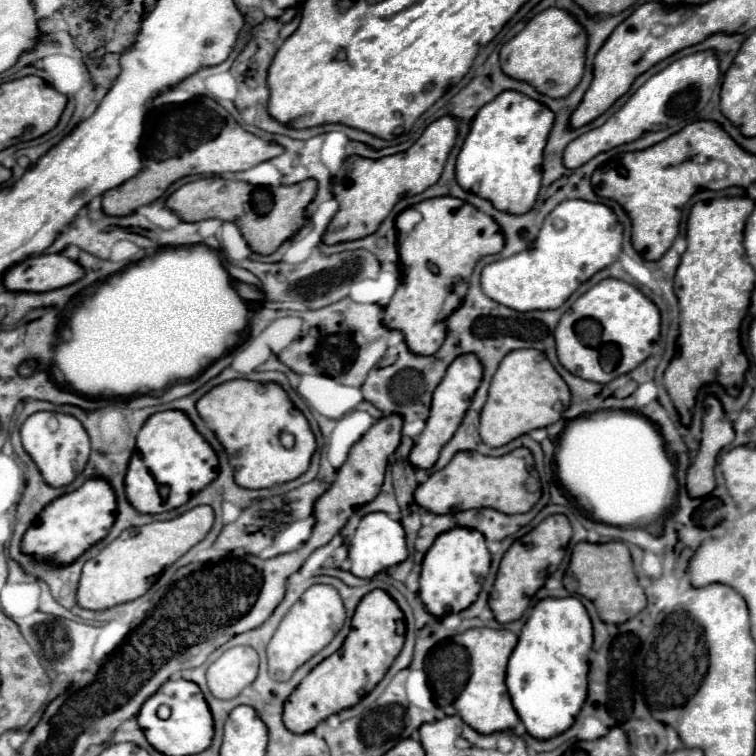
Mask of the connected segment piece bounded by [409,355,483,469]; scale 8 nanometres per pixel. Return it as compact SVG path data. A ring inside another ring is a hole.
M461 355L461 357L457 357L449 365L447 375L441 379L439 387L433 391L431 409L429 409L429 417L425 421L425 429L415 439L415 445L413 445L411 453L409 453L409 459L411 459L411 465L413 467L417 467L417 469L429 469L429 467L433 467L433 463L439 457L441 447L457 431L457 427L459 427L459 423L461 423L467 407L469 407L469 399L473 397L475 389L481 383L481 377L483 377L483 367L481 367L481 363L479 363L479 359L475 355Z

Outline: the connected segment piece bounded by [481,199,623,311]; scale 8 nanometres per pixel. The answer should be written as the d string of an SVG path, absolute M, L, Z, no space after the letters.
M581 199L563 201L547 215L539 237L529 249L489 263L481 271L483 293L515 311L557 309L581 283L621 255L621 239L623 227L609 207Z

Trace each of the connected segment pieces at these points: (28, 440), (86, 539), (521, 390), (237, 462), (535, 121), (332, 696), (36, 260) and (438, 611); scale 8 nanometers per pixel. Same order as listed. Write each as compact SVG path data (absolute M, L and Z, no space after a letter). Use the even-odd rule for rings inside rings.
M33 413L21 427L21 443L23 449L31 455L35 465L39 467L39 473L43 475L43 481L49 487L65 487L75 481L75 477L83 471L89 459L89 435L85 433L83 425L69 415L63 413Z
M89 479L87 483L83 483L77 491L71 491L69 495L63 495L55 501L51 501L39 515L39 519L27 529L25 537L23 537L23 553L25 555L35 555L35 559L55 559L55 563L73 563L79 555L83 555L83 551L87 551L89 547L93 547L95 543L99 543L111 529L113 521L115 521L115 493L111 489L111 485L105 479Z
M517 349L503 357L489 387L487 403L481 411L479 433L489 447L503 447L533 429L553 425L571 403L571 393L549 359L537 349Z
M231 379L205 393L197 401L197 411L207 427L215 431L219 443L223 443L239 487L265 489L277 483L293 481L307 471L311 455L317 447L315 437L303 413L293 407L287 393L279 385ZM283 433L291 433L295 437L295 445L291 449L283 447Z
M503 91L491 103L483 105L473 117L469 135L461 147L461 153L457 155L457 165L455 165L457 183L465 191L471 191L491 201L493 207L499 211L507 211L509 215L527 213L533 207L539 187L541 187L541 157L543 157L543 147L545 147L549 129L553 125L553 119L555 119L553 113L545 105L517 91Z
M381 589L367 593L351 619L351 631L339 651L321 661L291 693L283 709L283 723L291 733L313 731L329 715L357 705L385 677L405 641L405 621L397 603Z
M55 253L55 255L35 255L15 267L7 269L3 275L3 285L9 291L31 291L43 293L65 285L71 285L83 277L81 265Z
M455 527L447 533L441 533L421 563L419 597L423 599L425 609L439 619L467 609L471 603L475 603L483 577L489 573L489 565L491 555L487 551L485 537L479 531Z

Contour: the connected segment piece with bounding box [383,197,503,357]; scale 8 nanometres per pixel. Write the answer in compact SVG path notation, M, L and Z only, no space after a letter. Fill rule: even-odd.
M455 197L427 199L417 203L415 209L423 219L403 241L398 241L403 277L391 303L383 309L383 325L401 331L413 355L427 357L445 339L443 303L447 295L457 293L463 297L475 263L485 255L499 253L503 249L503 235L491 217ZM429 265L437 265L439 271L433 273Z

